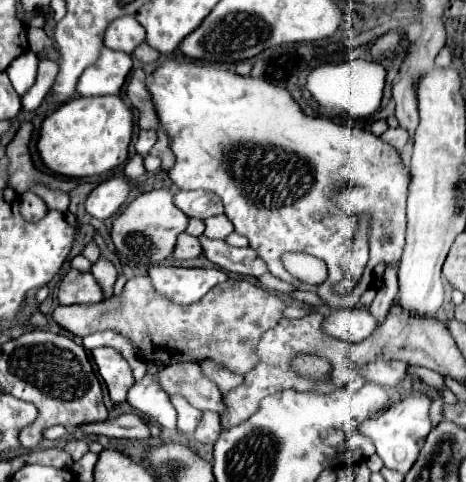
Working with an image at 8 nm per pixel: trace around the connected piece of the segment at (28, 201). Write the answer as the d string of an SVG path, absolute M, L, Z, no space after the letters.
M28 191L28 193L20 195L20 213L26 221L38 221L48 213L48 207L38 195Z

